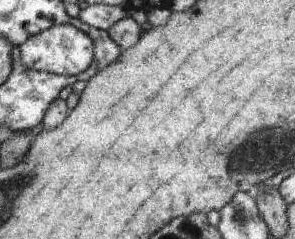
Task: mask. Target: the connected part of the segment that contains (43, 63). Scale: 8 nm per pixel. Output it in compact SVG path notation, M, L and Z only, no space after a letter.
M54 25L27 39L21 46L21 57L30 68L36 70L59 75L77 75L93 65L95 42L87 32L74 25Z

